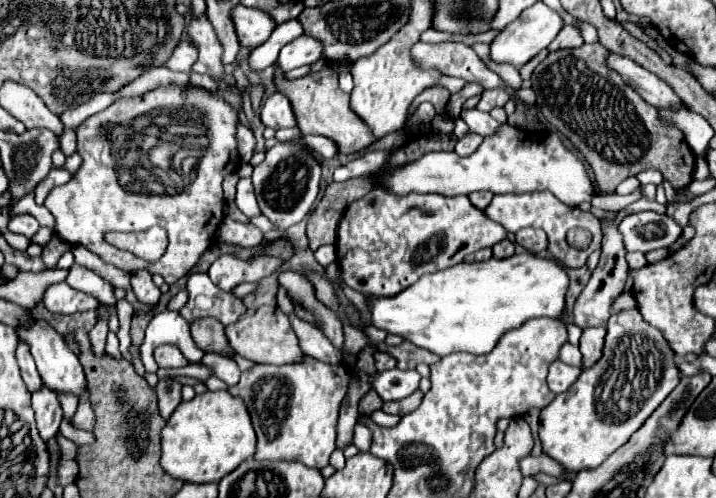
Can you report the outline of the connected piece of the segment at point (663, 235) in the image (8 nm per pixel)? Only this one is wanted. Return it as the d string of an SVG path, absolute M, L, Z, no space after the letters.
M635 212L627 214L619 232L627 252L649 252L655 248L669 248L679 236L681 228L669 216L659 216L657 212Z

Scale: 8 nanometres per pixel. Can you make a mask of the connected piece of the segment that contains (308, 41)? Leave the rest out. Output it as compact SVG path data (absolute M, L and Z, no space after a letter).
M301 34L299 38L295 38L291 44L287 44L279 58L277 58L277 64L287 72L287 70L293 70L293 68L299 68L299 66L305 66L305 64L313 64L317 60L323 58L323 48L321 48L321 40L313 38L313 36L307 36L307 34Z

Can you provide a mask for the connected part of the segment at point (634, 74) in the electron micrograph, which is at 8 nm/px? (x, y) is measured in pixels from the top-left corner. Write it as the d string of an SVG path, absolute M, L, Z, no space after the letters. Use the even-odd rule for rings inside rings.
M609 52L607 58L605 58L605 64L607 64L609 70L621 74L625 84L629 84L633 90L637 90L643 96L643 100L647 100L655 108L661 108L661 104L669 104L669 100L681 100L669 88L669 84L665 84L653 72L647 72L645 68L641 68L631 58Z

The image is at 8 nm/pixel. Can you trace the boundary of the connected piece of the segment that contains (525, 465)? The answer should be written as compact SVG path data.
M547 454L527 456L527 458L521 460L521 472L523 472L523 476L535 476L539 472L544 472L553 477L565 479L563 470L565 469L553 458L549 458Z

